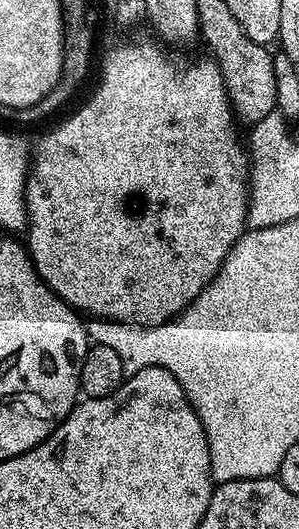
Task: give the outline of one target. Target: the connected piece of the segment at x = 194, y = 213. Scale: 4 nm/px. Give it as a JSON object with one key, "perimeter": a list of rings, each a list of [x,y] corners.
{"perimeter":[[[155,38],[152,39],[124,43],[105,57],[104,72],[92,99],[86,100],[69,119],[62,120],[49,135],[42,136],[37,147],[35,144],[30,155],[28,180],[24,182],[24,204],[28,214],[26,250],[38,277],[42,277],[44,284],[81,316],[142,327],[170,322],[186,310],[218,274],[231,247],[246,230],[249,190],[249,154],[245,140],[236,132],[238,119],[228,100],[220,66],[211,57],[196,59],[193,63],[176,60],[163,51],[165,48]]]}

